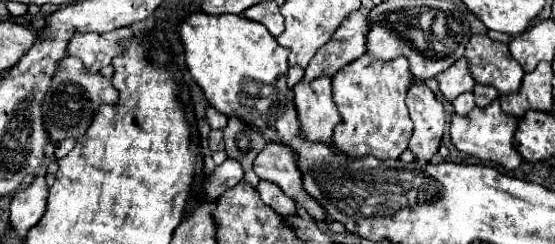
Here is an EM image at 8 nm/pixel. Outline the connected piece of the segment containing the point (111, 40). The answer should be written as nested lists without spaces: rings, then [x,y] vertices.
[[[128,27],[110,33],[74,33],[68,43],[68,55],[82,59],[88,71],[100,73],[100,69],[108,67],[116,55],[124,53],[122,39],[132,37],[134,33]]]

